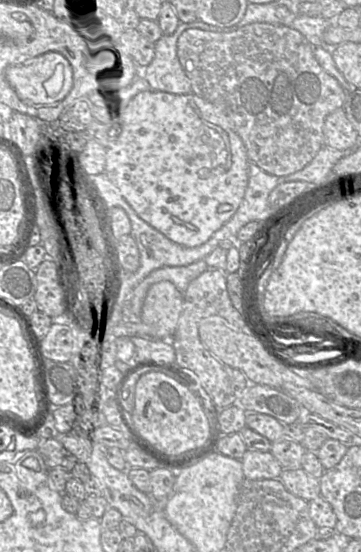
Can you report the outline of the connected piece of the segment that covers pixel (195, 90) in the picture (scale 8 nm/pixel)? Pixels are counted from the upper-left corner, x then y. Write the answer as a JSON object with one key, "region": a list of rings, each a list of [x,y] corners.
{"region":[[[264,22],[251,23],[228,33],[188,28],[181,33],[177,40],[177,57],[190,82],[191,93],[210,101],[227,115],[231,121],[232,129],[240,136],[245,145],[249,162],[254,162],[262,170],[272,175],[284,176],[295,173],[313,160],[324,146],[323,125],[325,118],[338,108],[342,108],[345,101],[345,89],[319,64],[314,55],[314,46],[299,31],[287,26]]]}

